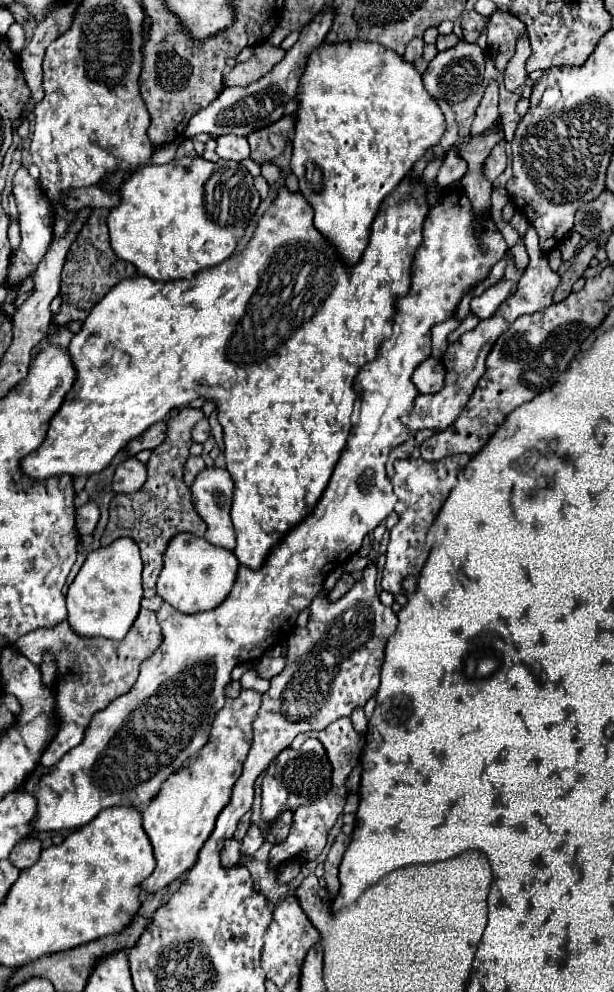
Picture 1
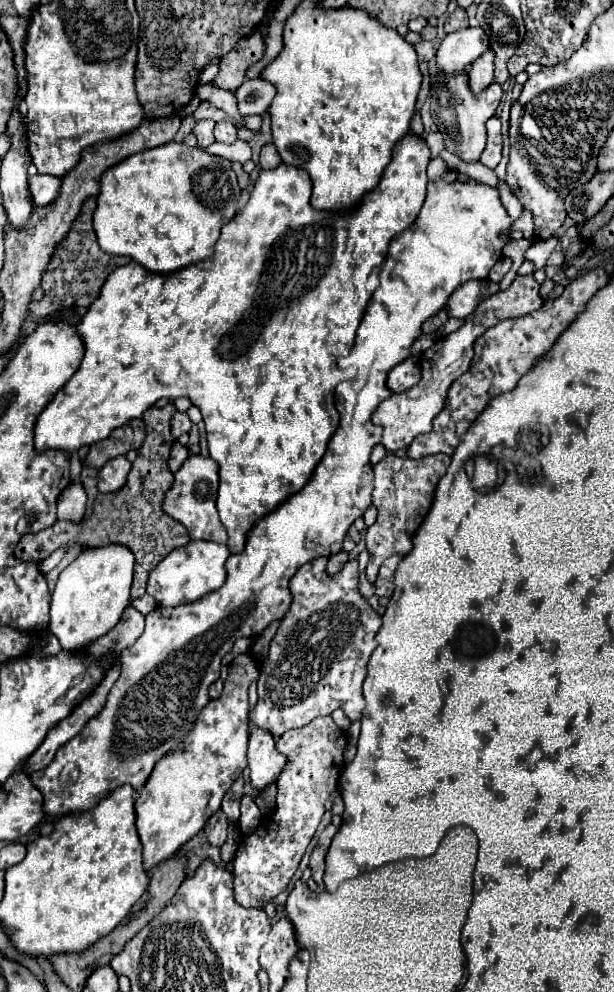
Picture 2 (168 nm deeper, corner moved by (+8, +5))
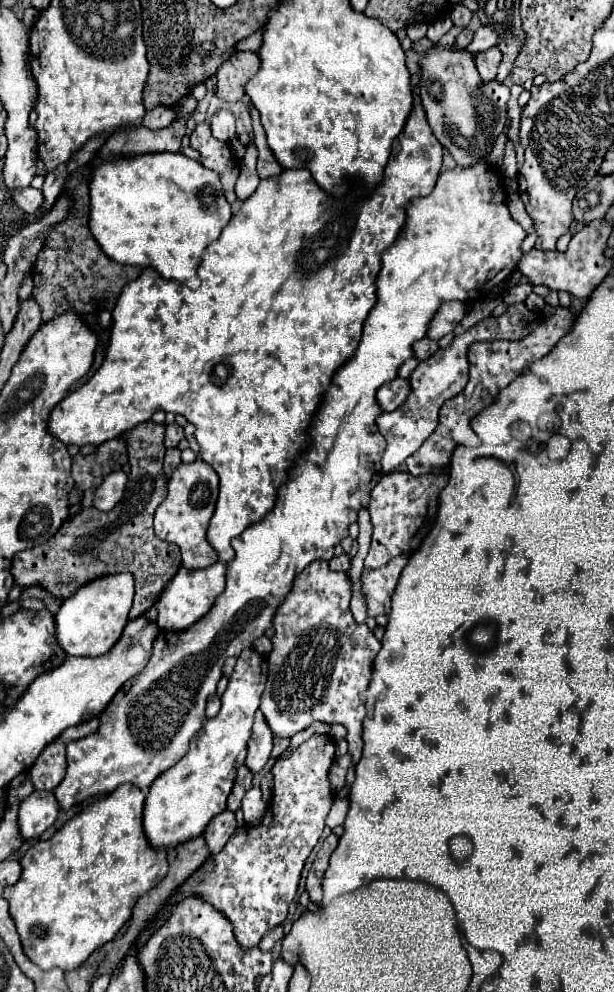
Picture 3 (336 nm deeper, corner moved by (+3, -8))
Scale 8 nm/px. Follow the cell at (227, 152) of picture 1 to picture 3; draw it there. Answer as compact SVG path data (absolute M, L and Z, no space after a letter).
M220 109L212 121L210 121L212 135L220 141L232 141L236 137L234 133L234 115L228 109Z

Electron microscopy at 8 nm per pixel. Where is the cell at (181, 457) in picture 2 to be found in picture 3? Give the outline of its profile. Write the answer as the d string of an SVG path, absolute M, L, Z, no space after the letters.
M172 447L172 449L166 449L166 455L164 455L164 473L170 477L172 471L176 469L176 465L180 465L180 449L178 447Z

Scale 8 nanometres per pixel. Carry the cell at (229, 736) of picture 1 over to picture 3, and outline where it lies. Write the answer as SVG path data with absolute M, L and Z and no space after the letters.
M244 649L220 697L222 707L218 715L204 721L202 729L190 741L188 753L150 785L144 805L144 829L154 847L174 847L200 835L210 819L226 809L226 797L232 791L236 769L244 765L246 759L246 743L264 691L266 673L266 657L254 649Z

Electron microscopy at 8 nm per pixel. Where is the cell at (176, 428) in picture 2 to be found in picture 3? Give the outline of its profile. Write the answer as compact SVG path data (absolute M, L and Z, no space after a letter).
M176 423L166 425L166 437L164 437L166 447L176 447L182 437L184 437L184 431L182 431L180 425L176 425Z

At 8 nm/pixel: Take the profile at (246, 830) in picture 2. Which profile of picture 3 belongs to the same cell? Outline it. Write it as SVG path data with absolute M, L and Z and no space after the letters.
M250 787L246 795L242 797L242 811L244 811L244 823L246 825L256 825L266 813L266 803L262 799L262 789L260 787Z

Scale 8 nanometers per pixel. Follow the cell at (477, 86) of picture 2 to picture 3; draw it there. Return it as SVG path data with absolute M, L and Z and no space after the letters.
M492 47L490 51L484 51L484 53L478 53L476 57L476 67L478 67L478 73L484 81L492 81L496 77L496 69L502 61L502 53L498 47Z

